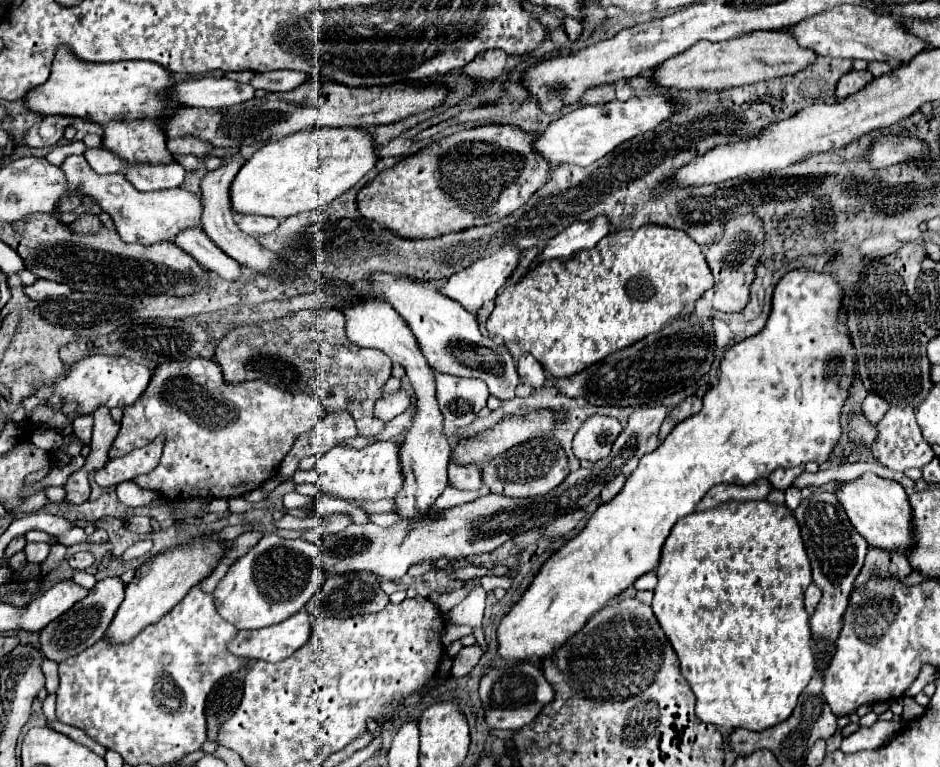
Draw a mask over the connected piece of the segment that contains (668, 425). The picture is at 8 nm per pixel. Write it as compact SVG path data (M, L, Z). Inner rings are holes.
M688 396L686 400L682 400L682 404L678 404L676 408L672 408L672 412L668 414L668 418L664 420L664 424L662 424L662 428L660 428L660 434L658 434L660 442L672 432L672 428L674 428L678 422L694 416L696 412L700 412L700 408L702 408L702 400L696 398L696 396Z

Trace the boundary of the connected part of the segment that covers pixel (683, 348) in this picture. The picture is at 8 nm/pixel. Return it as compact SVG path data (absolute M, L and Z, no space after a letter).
M690 314L660 332L648 334L644 340L614 352L602 364L594 364L572 378L554 378L554 386L570 396L584 398L594 406L648 406L674 392L680 392L704 374L708 374L714 358L714 330L710 318Z

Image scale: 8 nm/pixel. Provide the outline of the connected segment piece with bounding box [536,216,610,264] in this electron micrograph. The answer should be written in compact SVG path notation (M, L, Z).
M598 216L590 222L574 222L558 236L550 238L542 248L536 264L552 258L568 258L570 254L586 248L594 248L606 234L610 234L610 224L604 216Z

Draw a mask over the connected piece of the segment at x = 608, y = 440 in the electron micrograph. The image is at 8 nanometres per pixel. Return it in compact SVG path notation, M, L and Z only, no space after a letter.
M590 416L572 440L572 450L578 460L598 462L610 456L610 446L622 432L622 424L610 416Z

